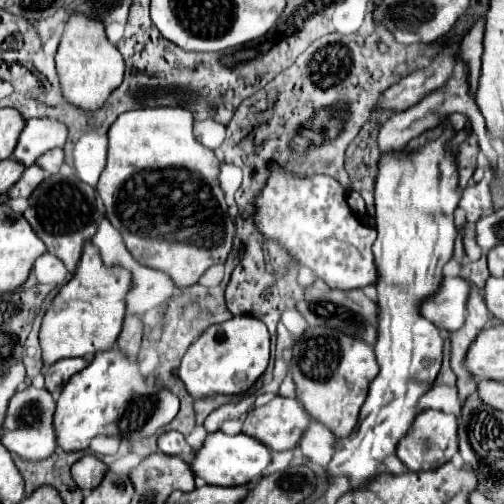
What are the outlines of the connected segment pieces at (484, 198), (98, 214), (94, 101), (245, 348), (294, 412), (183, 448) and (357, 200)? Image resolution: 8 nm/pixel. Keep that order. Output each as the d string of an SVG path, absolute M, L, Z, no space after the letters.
M482 180L482 182L476 182L472 186L466 186L462 190L460 208L464 208L464 212L466 212L468 226L474 226L480 220L480 216L486 216L486 214L494 212L494 204L492 204L492 198L490 198L488 182Z
M54 174L48 176L38 190L32 192L30 206L26 208L24 218L30 222L36 236L46 242L48 252L60 258L68 268L68 272L74 272L82 256L84 244L92 240L100 222L106 218L106 212L92 186L84 184L76 176L64 178L60 174Z
M72 14L68 18L60 46L56 50L56 70L60 76L64 98L84 110L100 108L110 92L120 86L124 76L122 54L106 38L104 24L86 14Z
M234 316L222 324L212 324L190 344L180 364L180 378L194 398L212 394L238 394L248 390L266 370L270 360L270 334L264 322L252 316Z
M276 396L268 404L254 408L242 426L242 434L256 438L270 450L292 450L312 418L302 404Z
M164 432L158 438L158 450L168 456L182 456L192 454L192 448L186 444L184 436L180 432Z
M348 192L348 204L350 204L350 208L352 208L356 214L360 214L360 218L362 218L362 220L366 220L366 218L368 218L368 216L366 216L364 200L362 200L362 196L360 196L358 192Z

